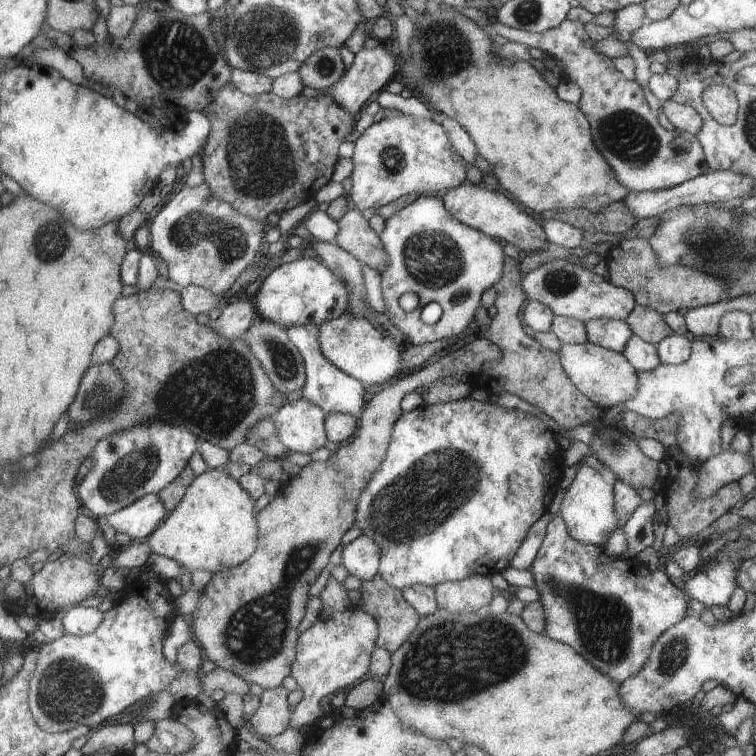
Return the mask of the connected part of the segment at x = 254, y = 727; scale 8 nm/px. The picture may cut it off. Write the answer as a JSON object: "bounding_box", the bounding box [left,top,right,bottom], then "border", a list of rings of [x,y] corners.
{"bounding_box":[248,687,291,739],"border":[[[284,687],[264,689],[260,698],[260,708],[248,720],[251,734],[264,739],[282,734],[291,719],[288,692]]]}

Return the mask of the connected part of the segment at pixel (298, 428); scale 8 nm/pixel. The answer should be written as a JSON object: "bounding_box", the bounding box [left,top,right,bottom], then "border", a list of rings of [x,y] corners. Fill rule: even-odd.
{"bounding_box":[272,399,328,454],"border":[[[298,399],[282,406],[272,415],[275,422],[278,438],[289,452],[312,454],[314,450],[324,447],[328,442],[328,432],[325,430],[325,421],[328,415],[322,407],[308,399]]]}

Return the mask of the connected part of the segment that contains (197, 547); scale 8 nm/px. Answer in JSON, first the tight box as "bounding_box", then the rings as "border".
{"bounding_box":[148,469,259,575],"border":[[[208,469],[198,475],[184,500],[148,538],[150,548],[156,554],[176,560],[184,571],[190,573],[207,570],[215,575],[248,561],[257,549],[259,530],[254,510],[256,500],[242,487],[220,469]]]}

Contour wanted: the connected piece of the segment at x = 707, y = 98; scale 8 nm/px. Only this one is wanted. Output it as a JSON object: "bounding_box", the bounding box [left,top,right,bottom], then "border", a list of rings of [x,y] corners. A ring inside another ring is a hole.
{"bounding_box":[702,83,739,125],"border":[[[715,83],[702,92],[702,103],[721,125],[731,125],[737,119],[739,100],[732,88]]]}

